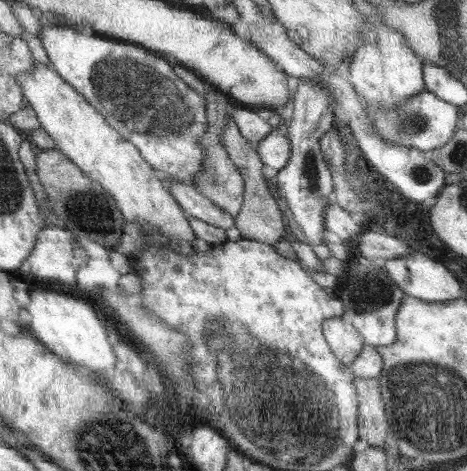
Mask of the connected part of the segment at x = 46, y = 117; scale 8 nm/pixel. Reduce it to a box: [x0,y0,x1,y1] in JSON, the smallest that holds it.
[18,61,195,242]

